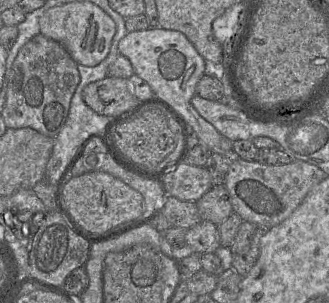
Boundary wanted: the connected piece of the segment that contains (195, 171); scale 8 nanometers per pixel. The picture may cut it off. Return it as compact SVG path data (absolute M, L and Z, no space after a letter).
M183 163L165 177L165 185L168 196L196 202L213 186L213 181L205 166Z

